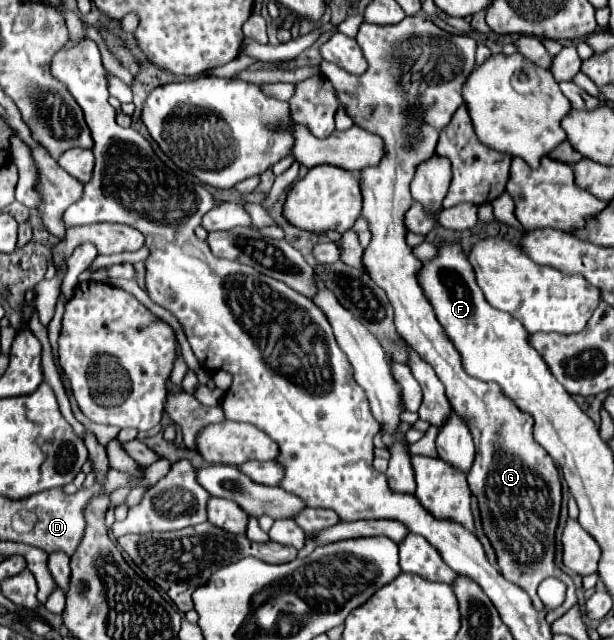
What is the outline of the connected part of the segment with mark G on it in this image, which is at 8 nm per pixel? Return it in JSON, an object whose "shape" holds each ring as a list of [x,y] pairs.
{"shape":[[[411,16],[391,26],[363,22],[356,41],[369,64],[365,74],[349,76],[345,70],[333,70],[331,62],[321,62],[321,66],[323,74],[333,82],[345,114],[355,126],[379,136],[385,146],[381,162],[361,172],[363,216],[371,230],[371,242],[361,258],[363,268],[371,280],[385,290],[395,308],[399,336],[435,370],[445,384],[453,412],[467,418],[467,426],[471,426],[477,454],[467,482],[473,496],[479,500],[483,530],[497,552],[501,574],[523,588],[537,610],[545,608],[537,596],[537,586],[545,578],[557,578],[567,586],[565,602],[545,616],[547,622],[553,624],[563,612],[577,604],[573,580],[553,562],[553,538],[561,508],[561,482],[555,462],[533,438],[533,416],[519,410],[499,386],[479,382],[465,372],[457,348],[447,338],[431,302],[419,286],[417,274],[421,262],[405,242],[407,230],[403,216],[413,204],[409,182],[417,166],[433,156],[439,132],[463,104],[461,88],[475,68],[477,42],[471,36],[445,32],[423,16]]]}

